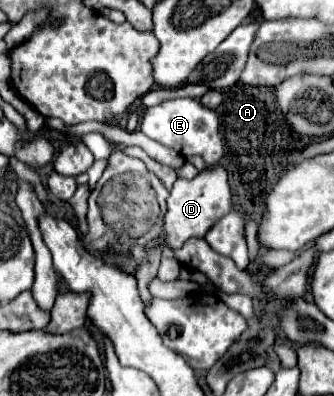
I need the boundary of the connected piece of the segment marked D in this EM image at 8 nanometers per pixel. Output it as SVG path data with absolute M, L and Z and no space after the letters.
M208 167L200 171L192 181L178 179L168 197L168 213L164 217L164 231L166 231L166 245L178 249L190 237L204 237L212 225L232 211L232 193L228 185L228 173L224 167Z

